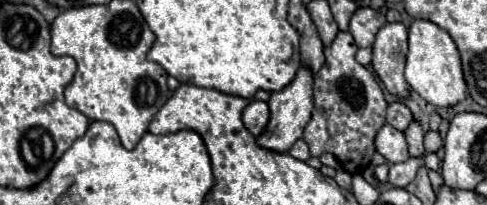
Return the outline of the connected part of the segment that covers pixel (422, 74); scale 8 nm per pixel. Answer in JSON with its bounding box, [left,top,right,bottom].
[405,19,467,107]

